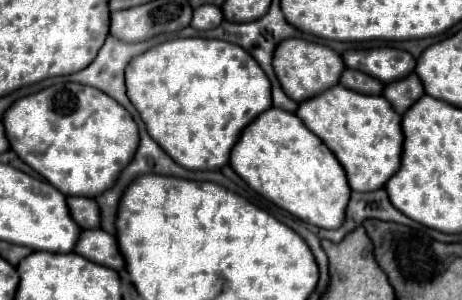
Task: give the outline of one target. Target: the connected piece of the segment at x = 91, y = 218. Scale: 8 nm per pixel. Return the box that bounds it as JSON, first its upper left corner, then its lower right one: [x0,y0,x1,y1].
[67,196,99,228]

